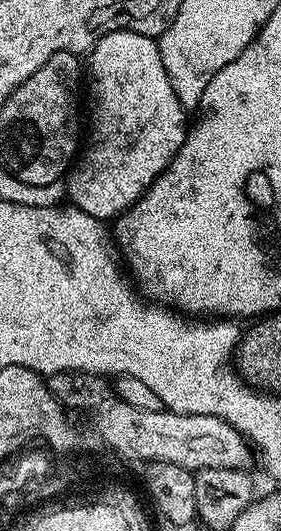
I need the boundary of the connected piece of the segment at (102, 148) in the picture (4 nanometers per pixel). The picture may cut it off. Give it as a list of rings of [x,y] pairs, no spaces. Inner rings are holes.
[[[109,32],[94,43],[88,59],[88,80],[90,76],[90,92],[94,95],[90,141],[85,141],[80,155],[71,163],[64,183],[73,207],[110,222],[128,211],[170,165],[186,137],[188,112],[176,98],[172,82],[168,82],[168,70],[164,70],[155,37]]]

